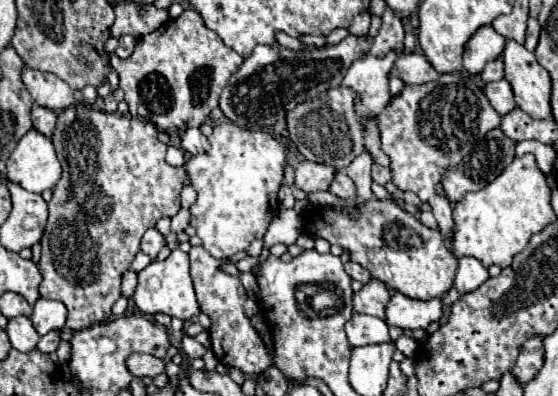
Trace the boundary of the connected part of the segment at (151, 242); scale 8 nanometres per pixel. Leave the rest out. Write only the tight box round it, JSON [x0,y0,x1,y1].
[140,227,166,259]

